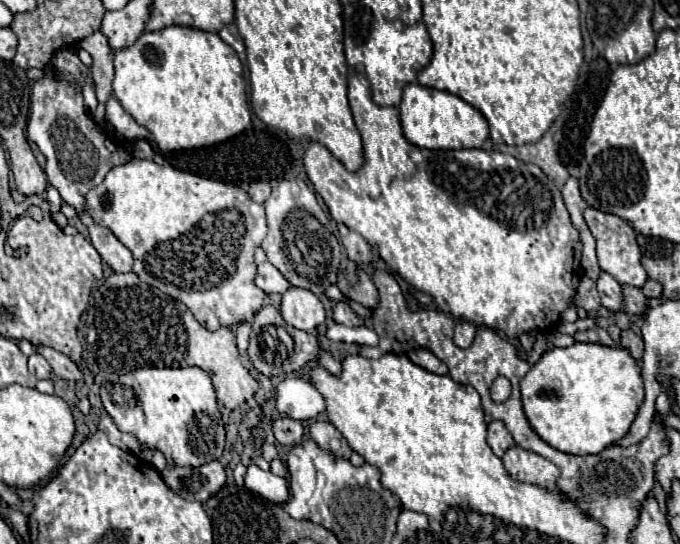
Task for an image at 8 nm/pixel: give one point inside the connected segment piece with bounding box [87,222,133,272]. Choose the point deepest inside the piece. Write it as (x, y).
(104, 241)

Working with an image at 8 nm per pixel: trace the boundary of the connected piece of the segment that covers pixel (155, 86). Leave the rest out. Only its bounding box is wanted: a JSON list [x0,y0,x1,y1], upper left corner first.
[113,26,251,152]

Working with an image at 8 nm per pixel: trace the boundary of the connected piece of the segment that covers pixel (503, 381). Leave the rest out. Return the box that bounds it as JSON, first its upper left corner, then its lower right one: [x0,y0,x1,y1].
[491,378,511,400]

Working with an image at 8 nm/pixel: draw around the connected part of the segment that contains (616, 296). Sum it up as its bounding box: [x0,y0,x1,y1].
[597,272,621,312]

